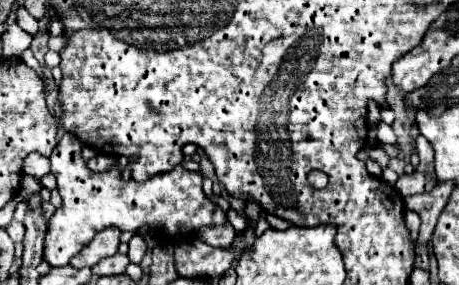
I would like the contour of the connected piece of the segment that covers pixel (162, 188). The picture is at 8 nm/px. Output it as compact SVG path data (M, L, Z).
M63 134L57 148L49 156L51 172L57 176L57 188L63 198L61 208L49 220L49 230L45 236L43 260L57 268L67 266L69 260L83 248L95 232L107 226L119 226L121 230L137 232L139 226L149 224L155 226L161 236L173 238L189 238L201 226L223 224L225 212L213 204L203 192L203 176L199 172L189 172L183 166L175 166L171 172L155 174L147 182L123 180L119 158L113 160L113 166L105 172L91 172L81 158L79 138L71 134Z

